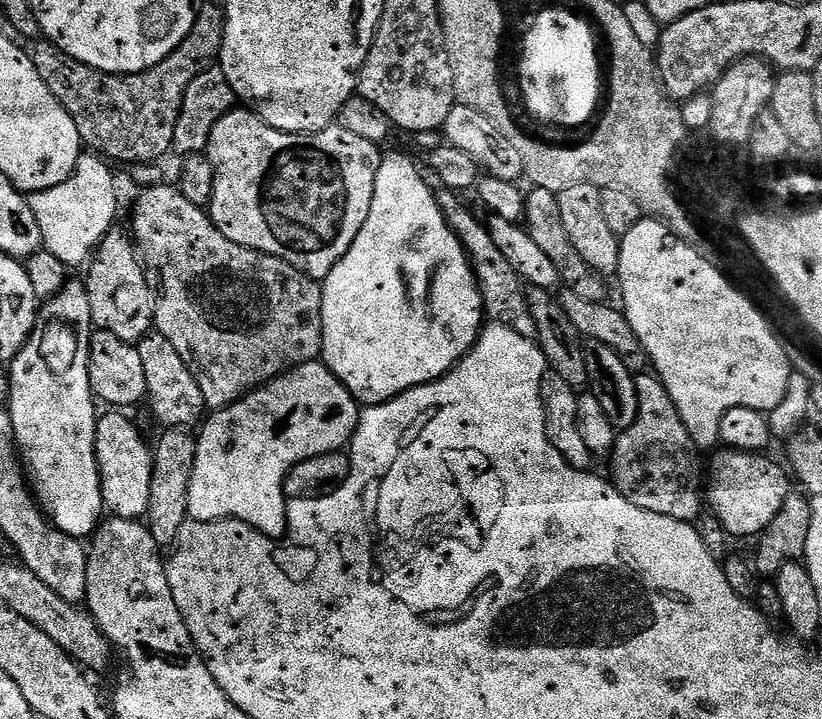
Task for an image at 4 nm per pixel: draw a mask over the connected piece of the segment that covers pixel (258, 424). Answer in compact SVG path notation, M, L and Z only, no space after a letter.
M322 362L291 368L238 403L213 411L198 432L189 517L196 522L240 520L280 540L290 528L290 501L284 494L288 471L298 462L347 449L361 411L344 383Z

